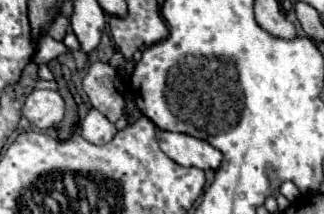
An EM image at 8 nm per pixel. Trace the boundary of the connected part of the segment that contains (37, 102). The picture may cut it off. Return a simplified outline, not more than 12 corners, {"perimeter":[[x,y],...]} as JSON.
{"perimeter":[[34,89],[22,115],[38,129],[56,127],[64,99],[52,89]]}

